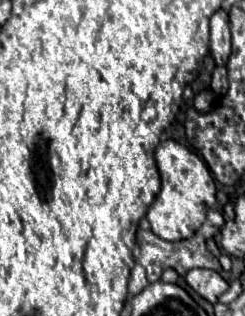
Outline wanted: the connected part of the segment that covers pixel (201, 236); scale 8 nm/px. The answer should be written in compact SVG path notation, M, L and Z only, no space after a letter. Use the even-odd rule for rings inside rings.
M211 211L209 217L207 217L207 221L205 221L205 225L203 225L191 239L183 239L183 241L177 241L177 243L171 243L171 241L165 241L165 239L157 237L153 231L143 231L143 229L139 229L139 231L137 231L139 263L145 267L149 283L159 281L163 269L167 269L167 267L175 269L179 275L185 275L187 271L191 271L191 269L195 269L195 267L205 267L205 269L213 269L213 271L223 271L219 259L213 257L213 255L209 253L207 245L205 245L205 241L207 241L209 237L213 237L213 233L217 233L217 231L223 227L223 223L225 223L223 215L221 215L219 211Z

